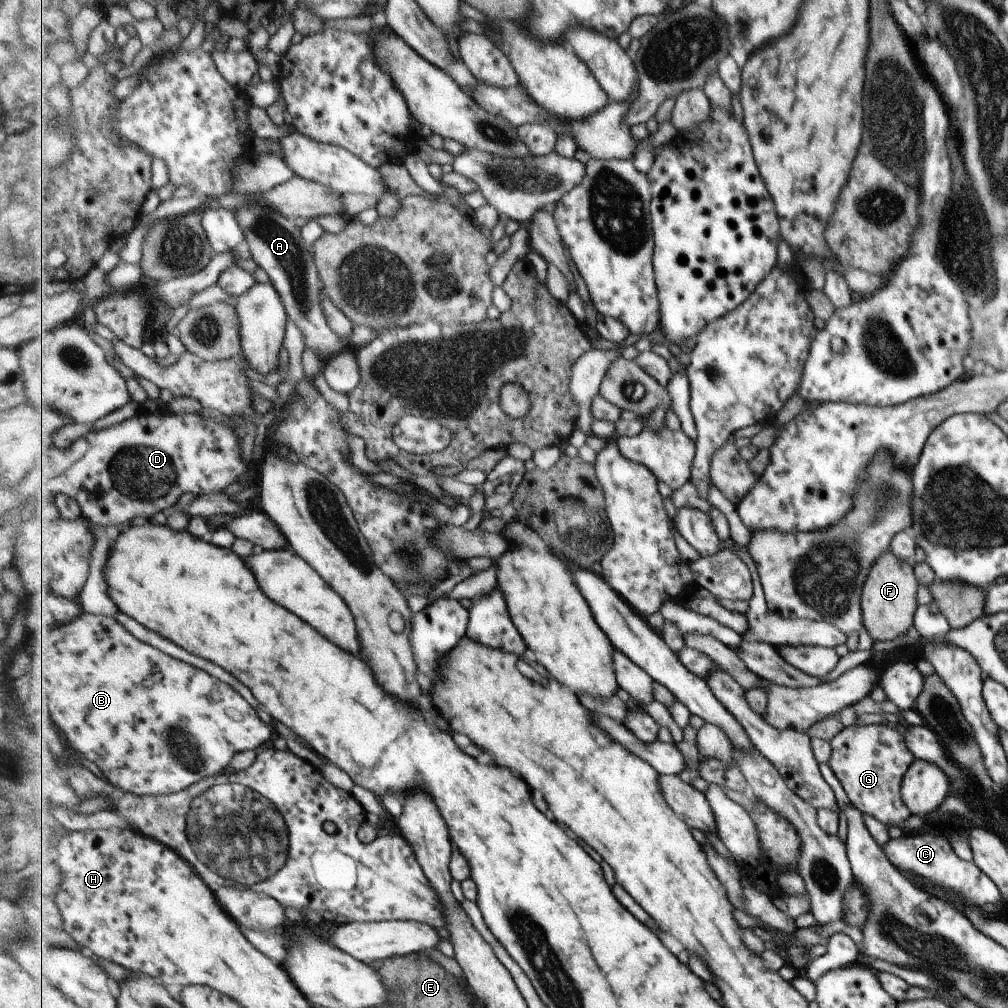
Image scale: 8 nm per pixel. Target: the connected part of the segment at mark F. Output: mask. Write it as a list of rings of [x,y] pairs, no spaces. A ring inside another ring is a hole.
[[[890,550],[883,552],[871,564],[861,592],[861,609],[862,628],[875,642],[891,642],[895,638],[905,636],[912,628],[912,616],[917,608],[915,602],[917,584],[912,566],[895,558]]]

